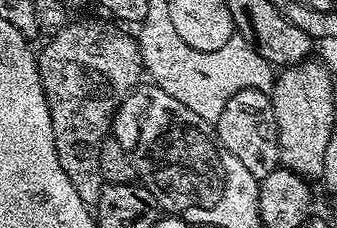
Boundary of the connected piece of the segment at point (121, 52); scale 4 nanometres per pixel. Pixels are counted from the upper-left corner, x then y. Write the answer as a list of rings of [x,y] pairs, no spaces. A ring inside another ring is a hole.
[[[93,18],[86,22],[70,21],[46,41],[49,43],[42,48],[37,58],[37,73],[41,75],[45,96],[49,99],[51,132],[55,136],[55,152],[59,156],[59,164],[63,164],[63,172],[67,172],[67,180],[71,180],[72,187],[79,194],[79,200],[83,200],[83,204],[90,208],[96,207],[103,185],[99,172],[99,148],[110,137],[119,103],[143,78],[141,47],[138,46],[136,37],[132,33],[124,34],[120,25],[109,22],[96,22]]]

